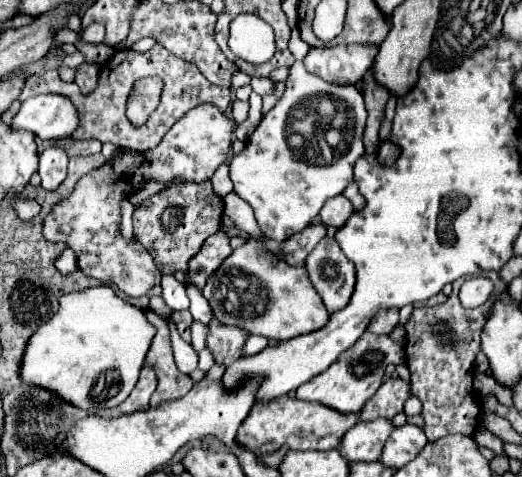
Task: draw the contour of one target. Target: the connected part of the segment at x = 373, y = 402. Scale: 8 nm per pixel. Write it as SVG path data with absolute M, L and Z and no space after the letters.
M391 378L383 382L383 386L375 392L373 398L365 402L365 406L361 408L361 420L393 418L403 412L403 406L409 396L411 386L401 378Z

